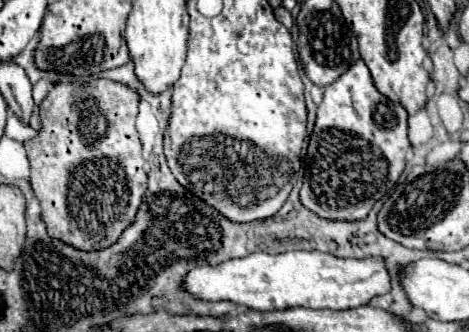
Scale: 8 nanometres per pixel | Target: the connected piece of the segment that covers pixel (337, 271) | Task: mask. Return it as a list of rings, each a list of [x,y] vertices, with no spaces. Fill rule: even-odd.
[[[256,251],[240,259],[218,263],[216,267],[194,267],[184,277],[182,287],[200,301],[232,301],[256,311],[290,307],[336,311],[366,305],[372,297],[388,293],[390,275],[382,259],[338,259],[318,251],[288,251],[280,255]]]

